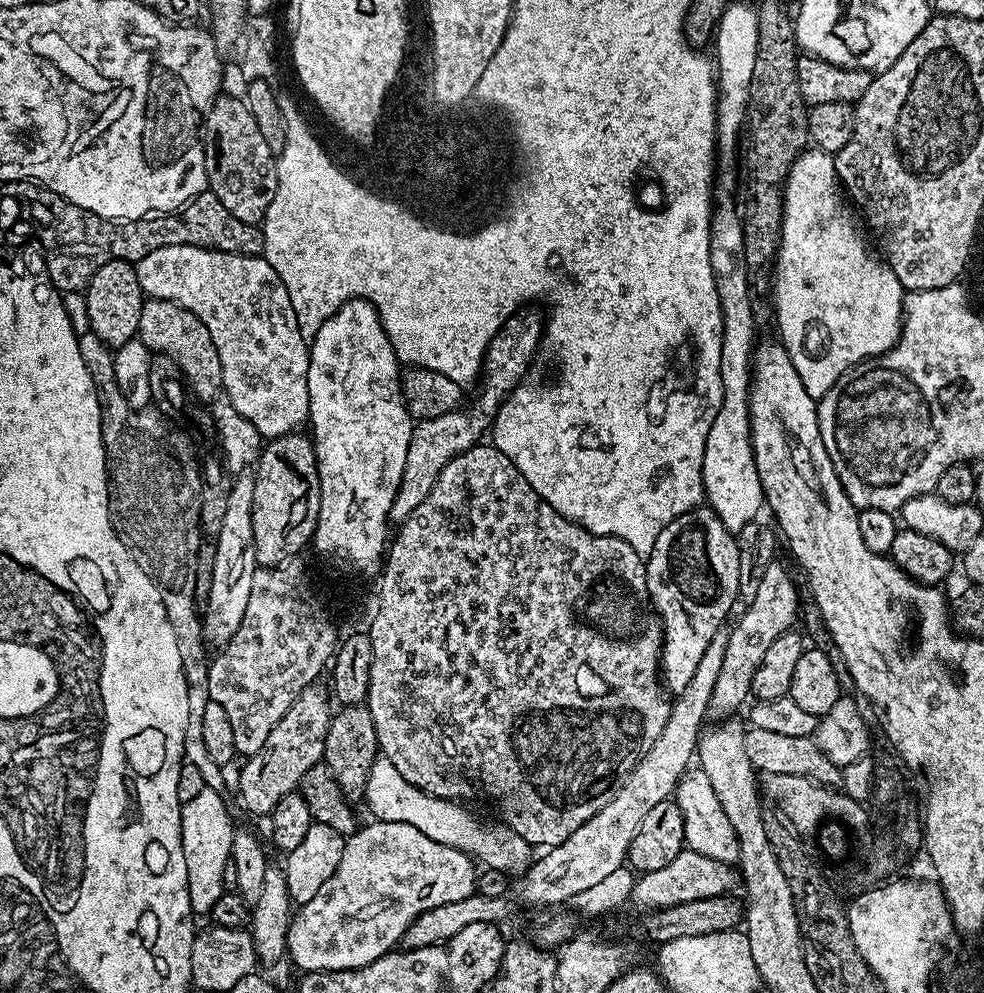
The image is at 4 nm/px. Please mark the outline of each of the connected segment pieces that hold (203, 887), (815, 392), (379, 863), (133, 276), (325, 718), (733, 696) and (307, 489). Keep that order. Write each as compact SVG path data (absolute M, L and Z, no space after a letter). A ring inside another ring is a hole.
M203 788L191 802L180 806L180 833L182 854L186 858L186 886L190 890L190 906L193 913L211 913L214 902L226 891L222 873L226 862L232 858L232 833L234 823L228 813L225 797L212 788Z
M815 146L801 152L784 184L784 221L774 269L774 320L776 316L779 339L802 378L802 386L806 386L806 394L817 402L843 372L869 356L890 351L900 336L906 290L887 263L868 249L852 221L852 212L853 205L836 173L834 156Z
M373 819L371 823L365 828L364 825L357 827L345 839L338 870L330 874L322 890L318 890L310 902L295 909L288 928L286 956L300 967L301 973L341 972L366 966L393 951L403 941L409 926L426 914L426 910L434 910L450 902L462 902L462 898L470 898L476 892L478 868L471 856L442 842L434 842L434 838L426 838L422 830L414 830L414 826L406 822Z
M126 260L106 262L106 266L102 266L98 270L98 274L94 274L94 278L90 278L87 289L82 296L84 308L89 314L90 331L98 334L98 338L102 338L102 342L113 350L122 347L126 342L137 339L140 330L138 318L142 318L142 306L146 299L146 292L142 287L142 280L140 284L139 274L132 268L135 267Z
M320 686L304 688L302 694L298 694L298 698L292 703L292 708L286 710L282 722L278 722L278 726L270 730L266 746L262 746L258 754L243 761L244 769L240 772L240 800L246 811L267 817L274 810L274 806L278 806L279 800L299 789L306 770L323 761L326 730L330 726L333 713L333 709L328 708L329 693L325 689L324 692Z
M774 562L770 566L766 566L766 574L762 574L762 582L758 585L758 594L754 594L754 598L747 601L745 608L748 609L737 618L736 625L730 628L728 632L726 654L722 658L722 671L718 673L718 682L714 686L714 694L712 695L711 711L713 713L735 713L732 711L734 711L744 699L749 699L754 670L758 670L758 665L762 662L762 657L766 655L766 650L770 650L770 646L774 643L774 638L778 638L782 633L789 631L789 629L795 625L792 624L795 620L797 623L798 613L802 608L802 600L796 597L796 588L792 585L792 576L780 565L780 562Z
M297 430L269 439L260 449L260 459L254 465L254 475L252 525L257 565L262 568L287 565L304 547L309 547L312 534L316 531L320 483L316 447L312 444L311 435Z

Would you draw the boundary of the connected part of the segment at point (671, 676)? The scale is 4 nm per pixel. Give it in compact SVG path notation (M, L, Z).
M691 508L686 515L674 518L674 522L670 522L670 526L666 526L662 534L658 534L658 542L654 542L654 550L646 558L644 569L648 583L648 599L660 618L660 627L664 630L664 646L660 649L658 675L669 693L679 694L686 690L690 678L694 678L694 670L698 670L698 662L702 659L706 646L710 646L714 634L718 634L725 627L724 619L727 618L732 603L737 603L740 595L735 535L728 532L726 526L722 526L712 508Z

